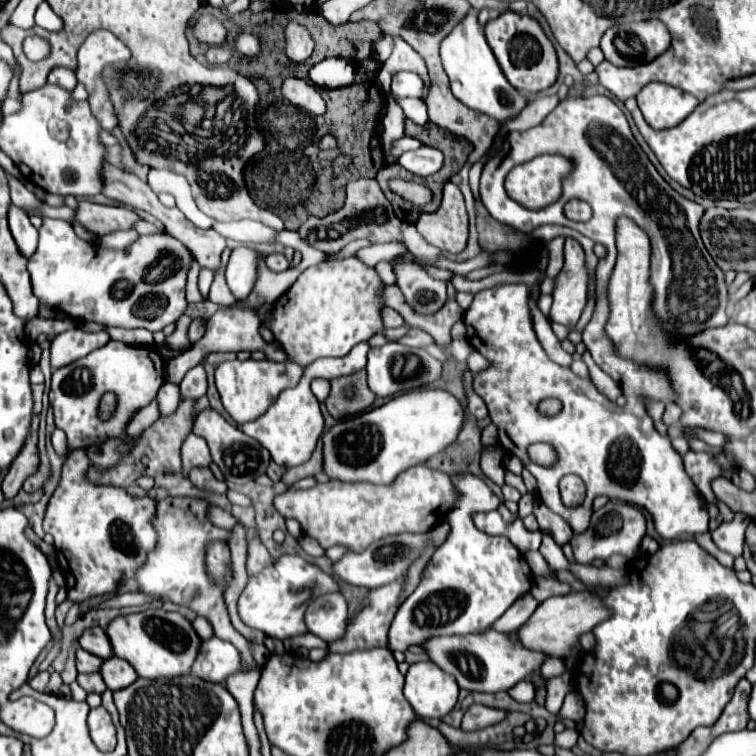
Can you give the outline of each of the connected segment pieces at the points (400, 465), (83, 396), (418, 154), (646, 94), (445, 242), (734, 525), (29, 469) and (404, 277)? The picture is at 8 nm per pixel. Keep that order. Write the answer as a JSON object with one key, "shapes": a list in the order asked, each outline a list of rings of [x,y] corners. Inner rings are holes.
{"shapes":[[[[412,389],[382,407],[374,407],[350,419],[344,419],[324,431],[324,471],[340,481],[390,483],[394,477],[414,465],[428,461],[454,443],[466,413],[462,403],[444,389]]],[[[108,341],[104,347],[98,347],[86,357],[52,373],[50,405],[56,427],[66,433],[72,451],[78,447],[102,445],[104,441],[118,437],[132,413],[152,403],[162,385],[164,359],[154,347],[134,347],[122,341]],[[106,391],[114,391],[118,395],[118,409],[112,419],[100,421],[98,403]]],[[[422,145],[416,151],[402,153],[400,159],[398,159],[398,163],[404,169],[408,169],[410,173],[418,175],[418,177],[428,177],[428,175],[432,175],[432,173],[436,173],[436,171],[442,169],[444,157],[442,157],[442,153],[438,149]]],[[[648,83],[638,93],[638,107],[654,129],[670,129],[682,123],[696,105],[696,97],[666,83]]],[[[448,181],[440,209],[434,213],[421,212],[415,226],[426,241],[440,251],[464,251],[468,241],[468,215],[460,189]]],[[[736,513],[732,523],[720,523],[720,527],[716,531],[712,531],[712,539],[714,543],[722,549],[728,551],[734,557],[742,555],[744,549],[744,531],[748,527],[748,523],[752,521],[750,515],[746,513]]],[[[34,415],[32,423],[30,423],[30,433],[28,433],[18,457],[12,461],[12,465],[8,469],[8,475],[2,481],[2,491],[4,491],[6,499],[16,497],[16,493],[20,491],[26,477],[34,475],[38,471],[38,465],[40,465],[40,457],[38,457],[38,423],[40,423],[40,419],[38,419],[38,415]]],[[[402,257],[394,259],[392,267],[396,275],[396,285],[416,311],[432,313],[446,303],[446,281],[430,277],[426,269]]]]}

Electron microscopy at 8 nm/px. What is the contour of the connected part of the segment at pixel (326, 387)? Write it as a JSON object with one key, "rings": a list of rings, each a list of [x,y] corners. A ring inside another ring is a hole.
{"rings":[[[316,379],[316,381],[312,383],[312,391],[316,393],[316,397],[318,397],[320,401],[324,401],[324,399],[328,397],[328,393],[330,393],[330,381],[326,381],[326,379]]]}

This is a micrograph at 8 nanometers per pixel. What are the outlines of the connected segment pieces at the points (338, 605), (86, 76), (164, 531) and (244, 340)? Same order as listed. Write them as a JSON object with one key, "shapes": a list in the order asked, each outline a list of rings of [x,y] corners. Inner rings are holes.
{"shapes":[[[[340,593],[318,597],[306,609],[306,625],[310,633],[318,635],[326,643],[338,641],[346,633],[348,605]]],[[[98,29],[98,31],[90,33],[88,39],[84,41],[84,45],[82,45],[80,51],[78,51],[78,71],[76,71],[76,77],[78,77],[78,81],[80,81],[80,83],[86,87],[86,91],[88,91],[88,103],[90,103],[90,109],[94,111],[94,117],[96,117],[98,125],[100,125],[102,129],[106,129],[106,131],[118,127],[118,121],[116,121],[116,117],[114,117],[112,103],[110,103],[110,99],[108,99],[108,91],[106,91],[104,81],[102,81],[102,69],[104,69],[104,65],[108,65],[108,63],[128,61],[128,57],[130,57],[130,51],[126,49],[126,45],[124,45],[118,37],[114,37],[114,33],[110,33],[110,31],[106,31],[106,29]]],[[[166,497],[158,503],[158,513],[154,527],[158,529],[158,545],[154,551],[148,553],[146,565],[138,569],[136,579],[140,583],[140,591],[150,595],[160,595],[164,601],[172,601],[184,607],[190,607],[196,615],[206,617],[212,625],[212,631],[216,637],[230,641],[242,655],[242,673],[248,673],[252,669],[260,669],[260,665],[254,661],[250,651],[250,641],[246,641],[230,623],[226,605],[224,605],[224,591],[232,581],[232,567],[230,573],[222,583],[214,583],[208,575],[206,567],[206,549],[212,541],[224,541],[228,545],[230,531],[220,529],[212,525],[208,519],[208,509],[212,503],[206,499],[196,497]]],[[[234,303],[222,311],[216,311],[208,321],[206,321],[206,333],[202,339],[198,339],[190,351],[178,355],[178,357],[172,357],[166,361],[166,381],[168,383],[174,383],[174,385],[180,385],[182,377],[196,365],[200,365],[210,353],[218,353],[218,351],[263,351],[266,357],[276,362],[286,361],[286,354],[280,349],[278,343],[274,341],[273,344],[267,343],[262,339],[258,327],[260,327],[260,317],[256,313],[256,309],[252,307],[246,307],[244,303]]]]}

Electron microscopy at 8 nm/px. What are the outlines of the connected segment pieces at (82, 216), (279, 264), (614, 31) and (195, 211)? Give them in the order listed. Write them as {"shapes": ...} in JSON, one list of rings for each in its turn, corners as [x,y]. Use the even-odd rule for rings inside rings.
{"shapes":[[[[80,201],[76,207],[76,215],[70,223],[78,223],[92,235],[104,237],[114,231],[134,229],[134,223],[140,219],[142,217],[136,211],[122,205],[98,205],[90,201]]],[[[272,253],[266,257],[266,267],[274,273],[280,273],[280,271],[286,271],[288,269],[288,259],[282,255],[282,253]]],[[[658,19],[610,27],[600,41],[604,57],[618,67],[650,63],[670,47],[670,33]]],[[[150,169],[148,173],[148,185],[150,189],[160,195],[160,193],[170,193],[176,199],[176,207],[200,229],[208,229],[214,225],[214,221],[210,217],[206,217],[194,203],[192,193],[190,193],[190,185],[186,181],[186,177],[178,175],[178,173],[170,173],[166,169]]]]}

